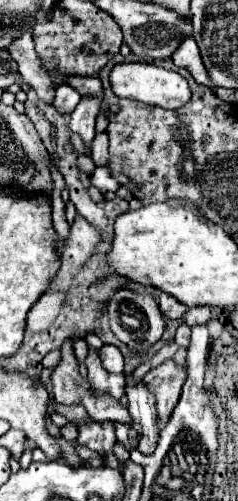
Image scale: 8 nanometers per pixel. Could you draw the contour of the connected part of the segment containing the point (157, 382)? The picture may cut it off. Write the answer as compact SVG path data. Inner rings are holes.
M166 360L160 366L152 368L144 382L158 398L158 424L164 426L170 418L172 408L180 400L180 390L186 380L186 364L176 364L174 360Z

